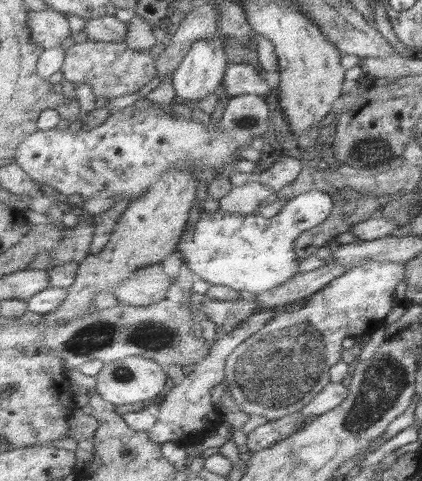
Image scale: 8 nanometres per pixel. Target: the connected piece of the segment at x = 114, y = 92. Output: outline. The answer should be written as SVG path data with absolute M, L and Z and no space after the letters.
M89 39L66 49L66 62L61 73L66 81L74 85L88 84L94 89L96 97L109 101L138 92L158 76L158 69L150 52L132 50L127 41L104 42Z

